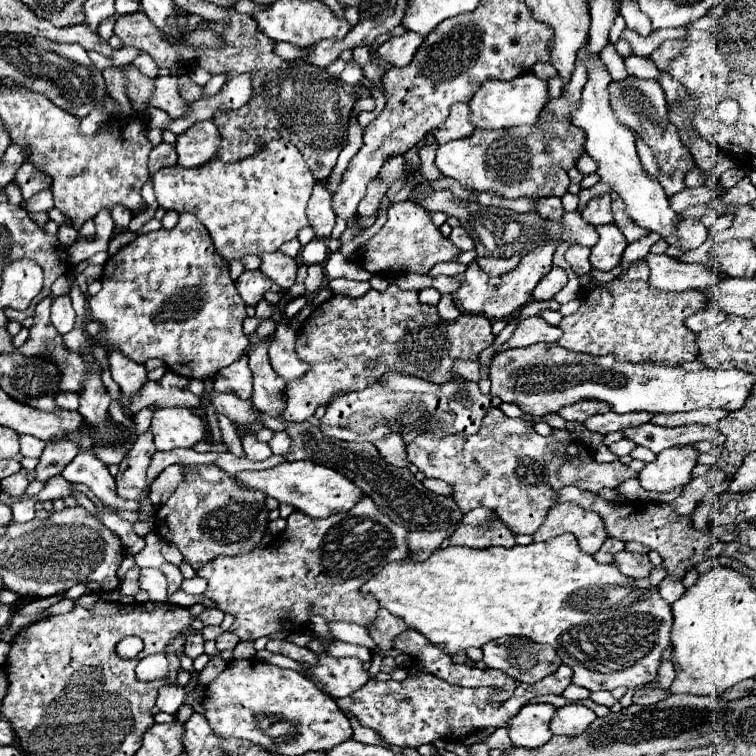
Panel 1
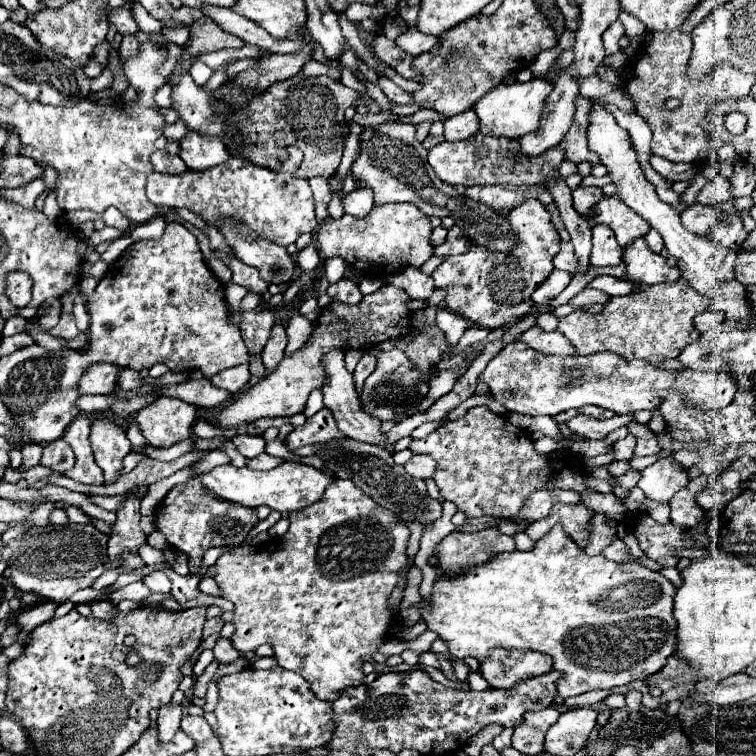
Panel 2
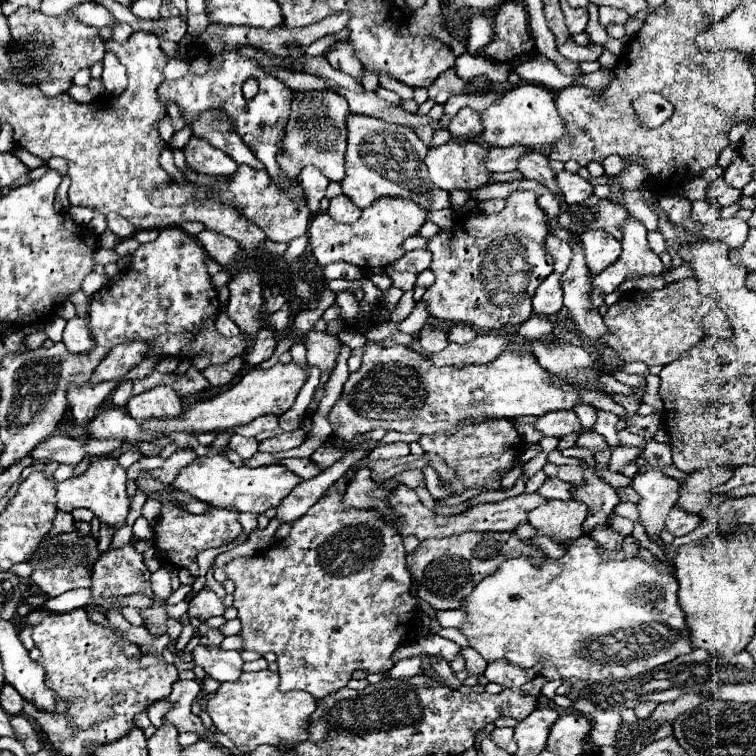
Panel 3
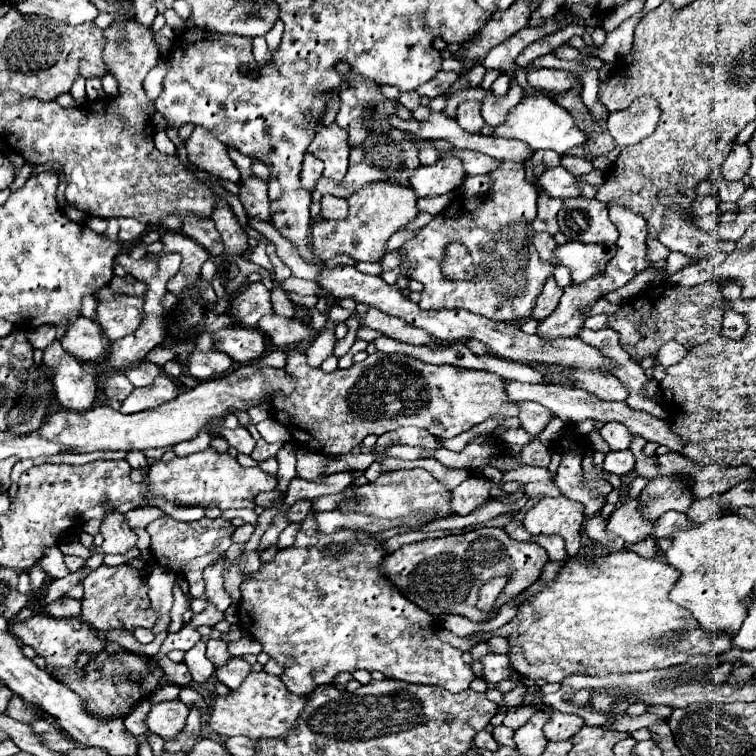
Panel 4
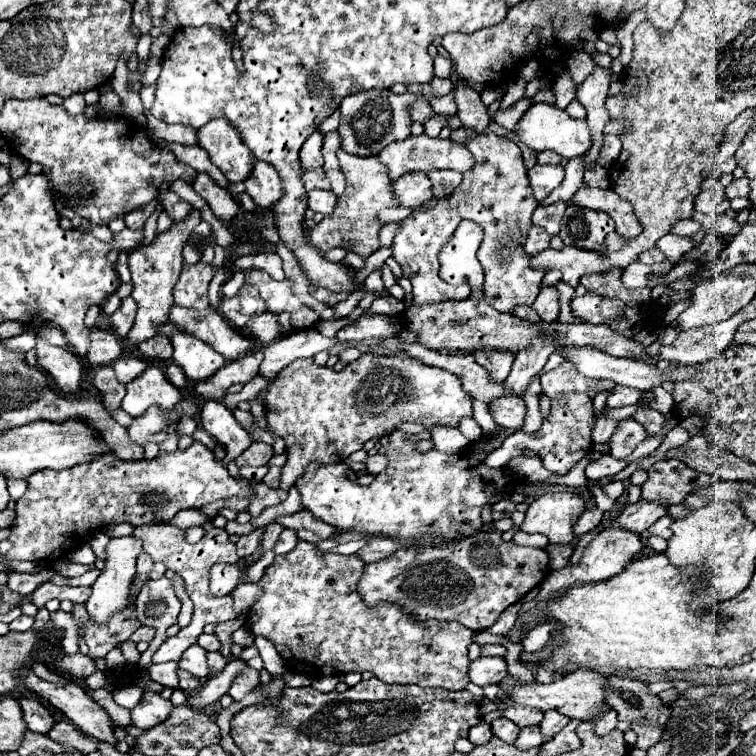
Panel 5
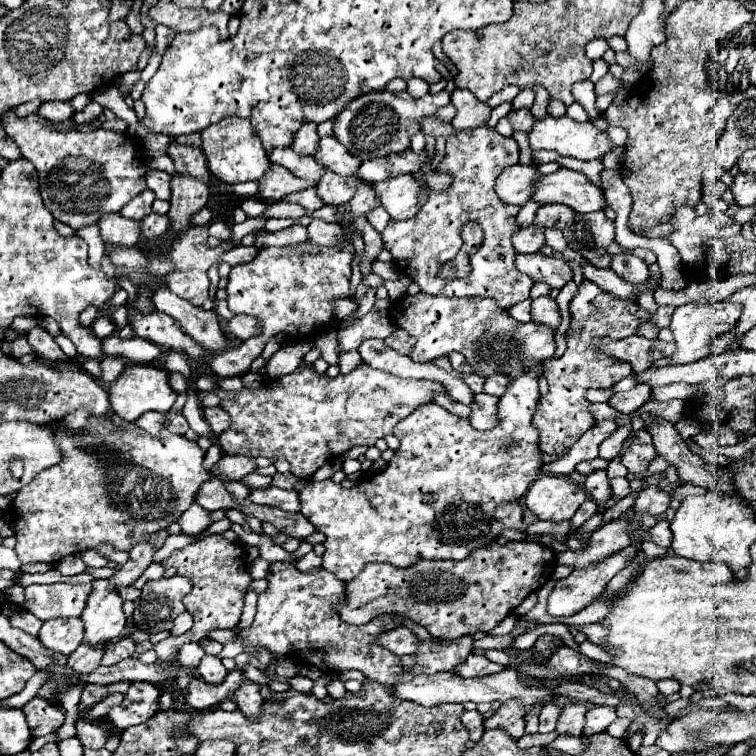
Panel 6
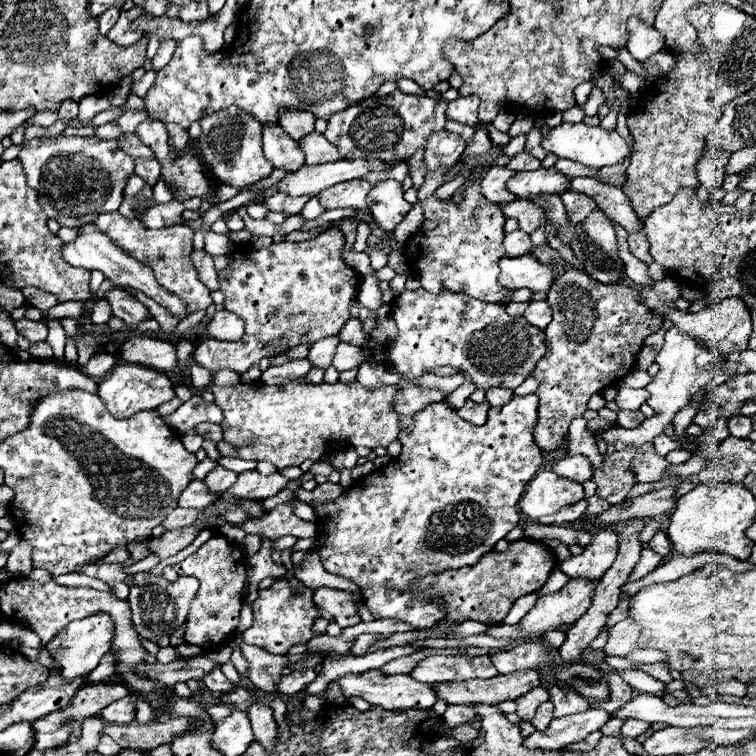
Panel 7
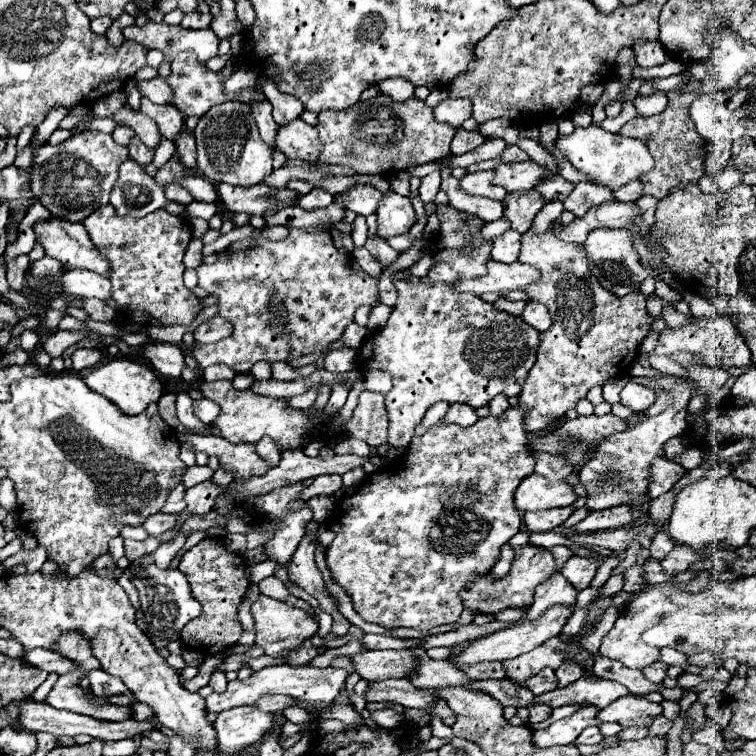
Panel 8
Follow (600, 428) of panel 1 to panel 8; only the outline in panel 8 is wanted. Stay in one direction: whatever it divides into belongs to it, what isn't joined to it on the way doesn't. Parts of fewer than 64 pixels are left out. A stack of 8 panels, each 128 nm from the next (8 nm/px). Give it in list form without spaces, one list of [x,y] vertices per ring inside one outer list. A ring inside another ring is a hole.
[[[450,404],[448,412],[442,418],[446,424],[458,424],[458,426],[472,426],[478,416],[472,408],[468,408],[466,404]]]

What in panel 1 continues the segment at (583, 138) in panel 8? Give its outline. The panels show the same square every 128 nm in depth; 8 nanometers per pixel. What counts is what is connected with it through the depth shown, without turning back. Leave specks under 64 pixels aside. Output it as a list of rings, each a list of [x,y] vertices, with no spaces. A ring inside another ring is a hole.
[[[534,74],[516,76],[510,82],[486,80],[484,86],[474,94],[470,100],[470,122],[478,130],[500,130],[500,128],[514,128],[514,126],[532,126],[538,120],[538,114],[548,100],[548,82],[536,78]]]

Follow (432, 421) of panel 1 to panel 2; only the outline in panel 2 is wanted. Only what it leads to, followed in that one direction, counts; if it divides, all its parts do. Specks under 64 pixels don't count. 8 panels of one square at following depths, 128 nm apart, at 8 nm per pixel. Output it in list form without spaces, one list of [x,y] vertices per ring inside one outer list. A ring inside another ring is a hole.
[[[364,353],[355,367],[353,378],[355,381],[355,387],[360,397],[360,392],[362,392],[362,386],[364,385],[365,379],[374,371],[376,367],[376,358],[370,354]],[[322,408],[318,414],[306,420],[306,424],[296,426],[284,440],[284,444],[290,450],[316,444],[316,442],[328,442],[332,438],[340,438],[342,432],[338,432],[336,422],[332,418],[332,412],[328,408]]]

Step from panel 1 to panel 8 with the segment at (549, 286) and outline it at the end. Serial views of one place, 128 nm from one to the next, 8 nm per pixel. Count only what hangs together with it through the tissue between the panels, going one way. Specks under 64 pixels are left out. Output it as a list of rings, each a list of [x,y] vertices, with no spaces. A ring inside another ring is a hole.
[[[528,302],[524,312],[520,314],[522,320],[526,324],[530,324],[532,328],[536,328],[538,332],[546,332],[550,326],[552,326],[552,318],[550,318],[550,312],[544,304],[540,302]]]

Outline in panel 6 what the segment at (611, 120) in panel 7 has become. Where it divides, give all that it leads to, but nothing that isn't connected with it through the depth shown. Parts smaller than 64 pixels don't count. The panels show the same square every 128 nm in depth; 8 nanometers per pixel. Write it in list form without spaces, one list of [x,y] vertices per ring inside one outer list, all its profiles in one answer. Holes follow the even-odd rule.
[[[608,126],[606,134],[610,136],[610,140],[616,144],[616,146],[624,146],[626,144],[626,138],[628,138],[628,132],[620,126]]]

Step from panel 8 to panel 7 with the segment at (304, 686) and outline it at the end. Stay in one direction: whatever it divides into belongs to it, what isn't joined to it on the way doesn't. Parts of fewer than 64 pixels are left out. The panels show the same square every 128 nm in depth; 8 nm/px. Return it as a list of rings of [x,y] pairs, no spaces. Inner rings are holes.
[[[368,670],[368,672],[362,672],[362,674],[346,674],[346,676],[340,676],[338,680],[334,680],[334,684],[340,686],[340,690],[342,690],[342,694],[346,698],[360,696],[360,698],[368,700],[370,704],[382,706],[382,708],[388,708],[388,710],[400,710],[400,712],[404,708],[426,710],[426,708],[430,708],[436,702],[434,686],[420,684],[420,682],[412,680],[410,676],[406,676],[406,674],[396,674],[396,676],[384,678],[378,670]]]

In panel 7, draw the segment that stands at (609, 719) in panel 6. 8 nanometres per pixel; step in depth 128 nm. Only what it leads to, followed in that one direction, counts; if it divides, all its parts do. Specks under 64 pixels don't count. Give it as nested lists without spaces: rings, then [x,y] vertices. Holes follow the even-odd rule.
[[[588,710],[564,718],[554,718],[546,730],[532,732],[526,740],[526,748],[546,748],[546,750],[560,750],[568,744],[584,740],[590,732],[600,730],[608,722],[606,710]]]

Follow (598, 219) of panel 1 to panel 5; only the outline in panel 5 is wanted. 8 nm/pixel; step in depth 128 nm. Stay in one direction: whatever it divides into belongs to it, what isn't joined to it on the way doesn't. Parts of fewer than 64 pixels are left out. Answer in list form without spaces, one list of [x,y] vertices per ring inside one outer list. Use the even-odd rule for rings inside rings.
[[[534,166],[528,170],[528,184],[536,200],[544,200],[564,180],[562,166]]]

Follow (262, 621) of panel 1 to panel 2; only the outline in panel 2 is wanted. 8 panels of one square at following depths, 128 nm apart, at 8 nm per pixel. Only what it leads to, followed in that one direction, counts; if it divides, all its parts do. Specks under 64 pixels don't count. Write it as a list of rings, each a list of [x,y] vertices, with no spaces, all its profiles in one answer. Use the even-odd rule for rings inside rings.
[[[336,478],[326,488],[326,492],[324,492],[320,502],[316,502],[316,504],[312,504],[308,508],[290,512],[288,520],[290,520],[290,528],[282,538],[270,540],[266,546],[242,546],[242,548],[234,548],[230,552],[224,552],[218,558],[218,562],[214,564],[216,566],[216,578],[214,580],[218,582],[218,586],[224,592],[224,596],[236,606],[234,608],[234,628],[236,628],[236,632],[234,632],[234,636],[230,640],[232,640],[232,646],[240,654],[254,652],[260,644],[270,644],[274,648],[274,658],[276,658],[278,666],[282,666],[284,670],[292,670],[292,672],[304,676],[304,680],[310,684],[310,690],[320,700],[336,700],[338,690],[362,684],[362,678],[364,678],[364,674],[362,674],[362,664],[364,664],[362,658],[376,654],[378,648],[390,638],[390,626],[392,626],[392,620],[394,620],[394,610],[390,608],[388,600],[390,600],[392,590],[398,586],[398,582],[402,578],[400,572],[404,568],[408,568],[406,544],[408,544],[408,538],[410,538],[410,530],[392,512],[388,512],[386,508],[380,508],[370,496],[366,496],[360,488],[356,488],[356,484],[352,480],[342,480],[342,478]]]

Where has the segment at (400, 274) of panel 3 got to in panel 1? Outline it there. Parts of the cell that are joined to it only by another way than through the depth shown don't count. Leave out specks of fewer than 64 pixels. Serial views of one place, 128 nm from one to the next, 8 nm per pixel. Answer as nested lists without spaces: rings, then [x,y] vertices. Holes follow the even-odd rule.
[[[461,226],[453,227],[449,238],[461,250],[461,252],[475,248],[472,236],[470,236]],[[390,286],[384,292],[374,292],[370,290],[364,298],[354,300],[346,296],[332,296],[324,304],[320,304],[310,318],[300,326],[298,338],[296,338],[296,354],[300,360],[304,360],[310,370],[300,378],[294,380],[292,384],[286,382],[284,390],[284,400],[286,408],[282,418],[288,422],[304,422],[310,418],[318,406],[328,404],[330,398],[336,392],[352,392],[352,390],[364,390],[368,384],[374,384],[384,372],[402,372],[402,374],[412,374],[428,382],[448,382],[452,380],[452,364],[458,358],[468,358],[476,360],[478,354],[492,344],[494,336],[490,330],[490,322],[484,316],[468,316],[462,314],[454,322],[444,322],[440,326],[440,316],[436,312],[436,306],[424,306],[418,302],[418,292],[410,290],[400,290],[398,286]],[[378,358],[374,368],[366,368],[370,360]]]

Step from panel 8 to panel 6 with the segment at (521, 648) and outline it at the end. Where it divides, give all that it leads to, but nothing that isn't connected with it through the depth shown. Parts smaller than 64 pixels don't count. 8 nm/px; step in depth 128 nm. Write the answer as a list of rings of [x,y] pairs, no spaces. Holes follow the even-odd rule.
[[[628,546],[618,554],[610,556],[608,560],[604,560],[602,564],[574,570],[568,578],[556,582],[552,594],[548,596],[548,614],[556,618],[572,616],[582,608],[590,606],[592,602],[596,602],[602,596],[606,584],[626,566],[634,552],[636,548]]]

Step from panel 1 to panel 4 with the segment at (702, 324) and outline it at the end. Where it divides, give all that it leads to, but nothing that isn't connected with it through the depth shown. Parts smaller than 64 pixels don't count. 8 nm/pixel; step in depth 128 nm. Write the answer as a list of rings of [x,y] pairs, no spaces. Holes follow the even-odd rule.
[[[726,310],[724,320],[722,320],[722,330],[720,336],[728,336],[732,340],[742,340],[744,332],[748,330],[748,322],[744,320],[744,316],[740,316],[734,310]]]

